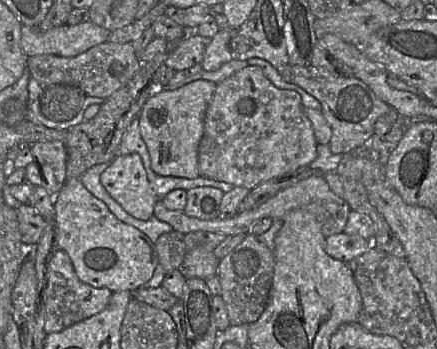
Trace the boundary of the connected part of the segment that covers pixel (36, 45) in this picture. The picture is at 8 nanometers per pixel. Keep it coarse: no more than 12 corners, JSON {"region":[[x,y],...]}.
{"region":[[88,21],[47,31],[23,25],[25,55],[75,57],[108,41]]}

